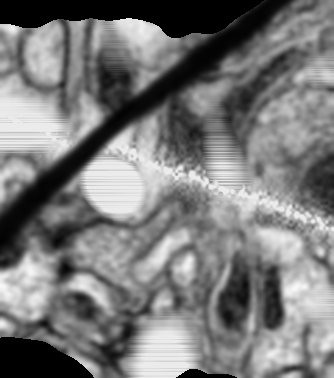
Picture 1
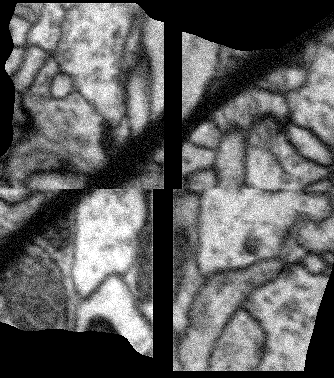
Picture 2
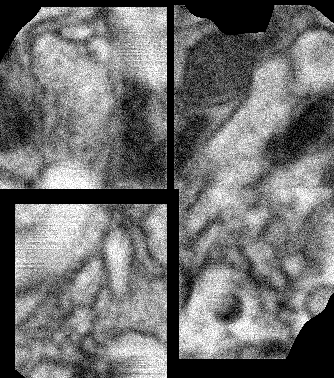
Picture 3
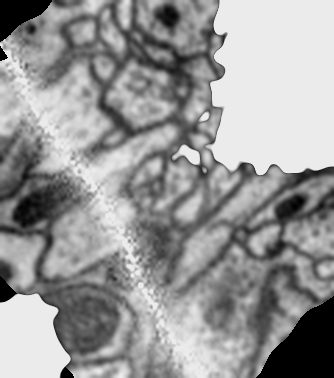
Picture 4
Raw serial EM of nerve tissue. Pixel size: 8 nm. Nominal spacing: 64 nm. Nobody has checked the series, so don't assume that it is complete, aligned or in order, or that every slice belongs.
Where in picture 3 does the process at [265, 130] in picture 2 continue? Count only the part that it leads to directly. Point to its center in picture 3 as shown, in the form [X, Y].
[236, 213]

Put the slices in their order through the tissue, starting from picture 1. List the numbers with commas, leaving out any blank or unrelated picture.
1, 3, 4, 2

